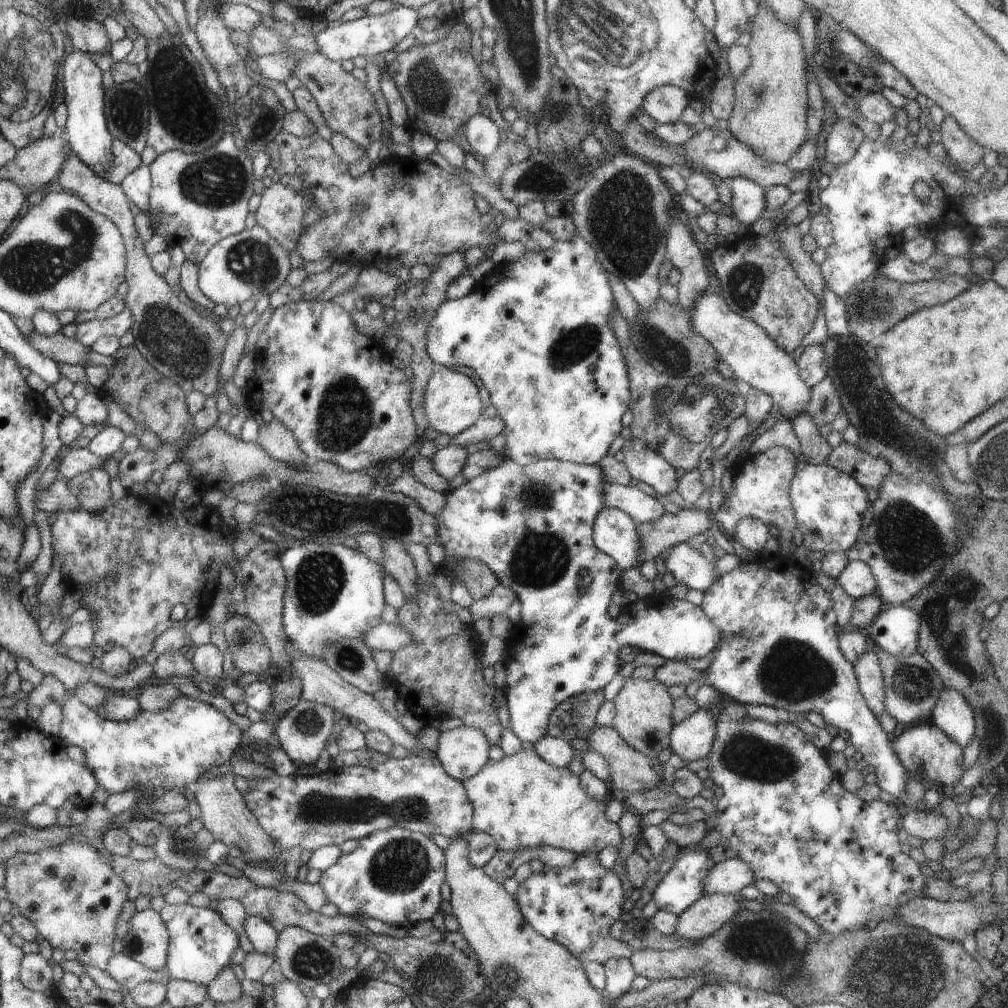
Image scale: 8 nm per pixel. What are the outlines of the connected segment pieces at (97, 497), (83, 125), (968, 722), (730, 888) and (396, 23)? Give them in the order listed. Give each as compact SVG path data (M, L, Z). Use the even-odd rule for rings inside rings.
M103 468L81 472L67 479L69 491L78 499L79 506L91 513L101 511L111 498L110 480Z
M74 50L65 58L62 68L62 84L64 85L65 105L67 108L67 121L63 130L69 148L76 153L76 156L98 176L106 179L107 170L114 164L114 154L111 146L114 138L110 134L107 125L107 118L104 118L104 93L102 86L102 72L100 68L86 53Z
M944 687L932 707L931 720L964 748L976 734L976 723L970 703L960 692Z
M738 856L726 859L709 870L704 881L705 894L740 895L741 890L754 885L756 879L750 863Z
M400 5L398 9L384 15L366 15L355 21L331 24L314 37L318 52L331 61L341 63L342 60L352 60L356 56L364 56L369 60L372 56L383 56L389 50L393 50L405 36L418 29L418 21L418 11Z

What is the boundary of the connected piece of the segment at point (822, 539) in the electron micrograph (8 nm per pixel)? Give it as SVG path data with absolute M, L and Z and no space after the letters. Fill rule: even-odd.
M806 463L791 480L790 502L794 509L802 544L824 553L845 553L854 546L863 528L863 516L870 506L868 494L854 478L826 463Z

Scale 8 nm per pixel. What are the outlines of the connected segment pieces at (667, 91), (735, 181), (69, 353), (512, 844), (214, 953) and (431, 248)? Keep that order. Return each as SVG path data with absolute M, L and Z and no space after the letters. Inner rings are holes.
M664 85L648 93L642 101L640 111L646 112L658 124L675 123L689 106L689 94L681 88Z
M746 177L729 178L732 188L731 210L735 218L748 228L761 216L768 216L765 203L765 188Z
M32 331L30 335L25 336L25 339L32 348L57 363L83 366L86 360L85 354L92 351L90 347L75 338L66 337L62 332L43 335Z
M520 749L520 752L513 756L505 756L498 762L489 760L480 772L462 784L475 810L473 832L493 836L498 849L517 851L528 847L554 846L579 855L588 851L600 852L605 846L622 846L621 828L605 817L605 804L611 800L611 794L600 801L594 800L590 794L582 790L579 776L567 768L555 767L544 762L533 750Z
M189 903L166 904L159 912L170 931L170 952L164 970L170 979L207 984L232 964L232 953L240 946L240 939L216 912Z
M282 131L276 135L276 138L272 142L267 144L265 151L271 158L270 165L274 167L276 178L282 177L284 174L299 176L299 178L303 180L303 188L307 192L308 198L311 200L310 205L317 205L322 211L322 216L317 224L308 226L299 236L296 251L305 261L319 261L322 260L322 258L326 258L326 256L333 256L335 258L334 262L343 261L344 263L349 263L352 266L357 265L361 269L364 269L376 265L377 261L380 261L381 259L391 258L396 264L403 264L409 269L416 264L428 264L428 266L432 266L432 269L434 270L435 266L447 254L453 252L464 254L466 250L470 250L470 248L474 248L474 246L478 246L478 248L483 249L485 252L489 252L490 249L494 247L493 233L482 223L482 220L480 219L482 218L482 215L474 205L473 188L468 183L463 182L460 177L454 176L441 169L429 159L418 159L413 156L397 156L395 159L384 160L382 163L373 165L368 172L365 172L362 176L356 177L350 173L350 166L339 157L338 152L336 152L331 143L317 134L311 137L302 138Z

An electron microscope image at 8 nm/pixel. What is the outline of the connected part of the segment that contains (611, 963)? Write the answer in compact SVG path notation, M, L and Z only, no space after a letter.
M621 957L611 958L604 965L606 986L600 990L603 1002L612 1005L622 994L631 989L632 980L637 976L630 959Z

